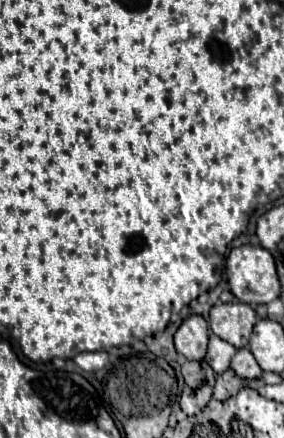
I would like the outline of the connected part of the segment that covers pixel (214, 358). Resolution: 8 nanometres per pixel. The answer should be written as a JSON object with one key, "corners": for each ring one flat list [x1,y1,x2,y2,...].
{"corners":[[214,333,210,335,210,343,208,343,208,353,206,353,206,363,214,369,214,373,224,373,230,367,230,359,236,353,236,347,222,341,220,337,216,337]]}

